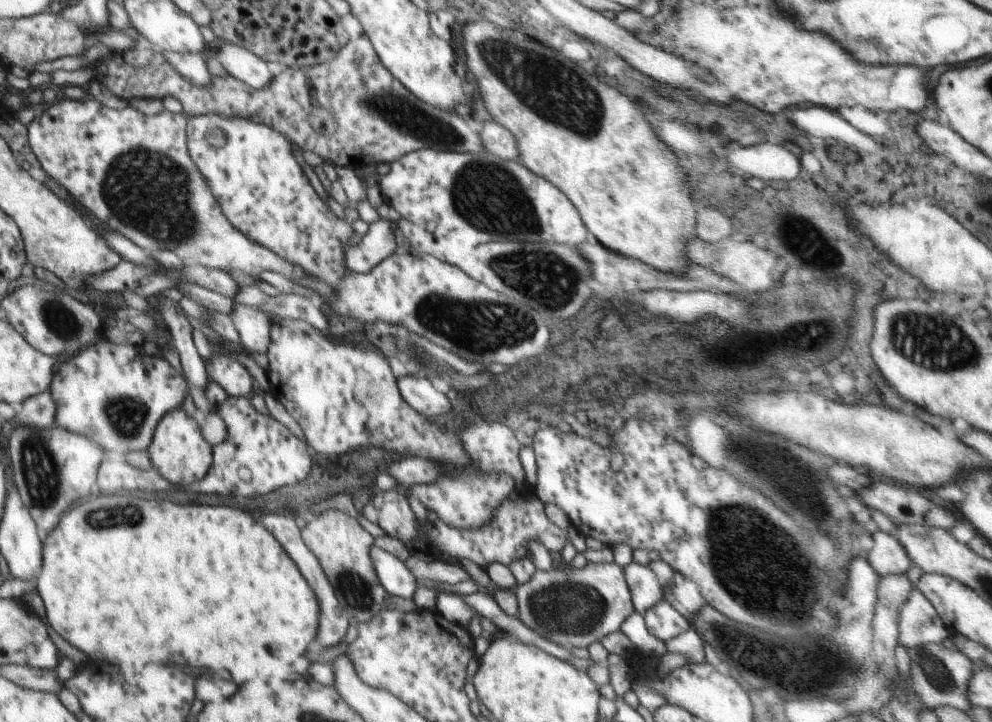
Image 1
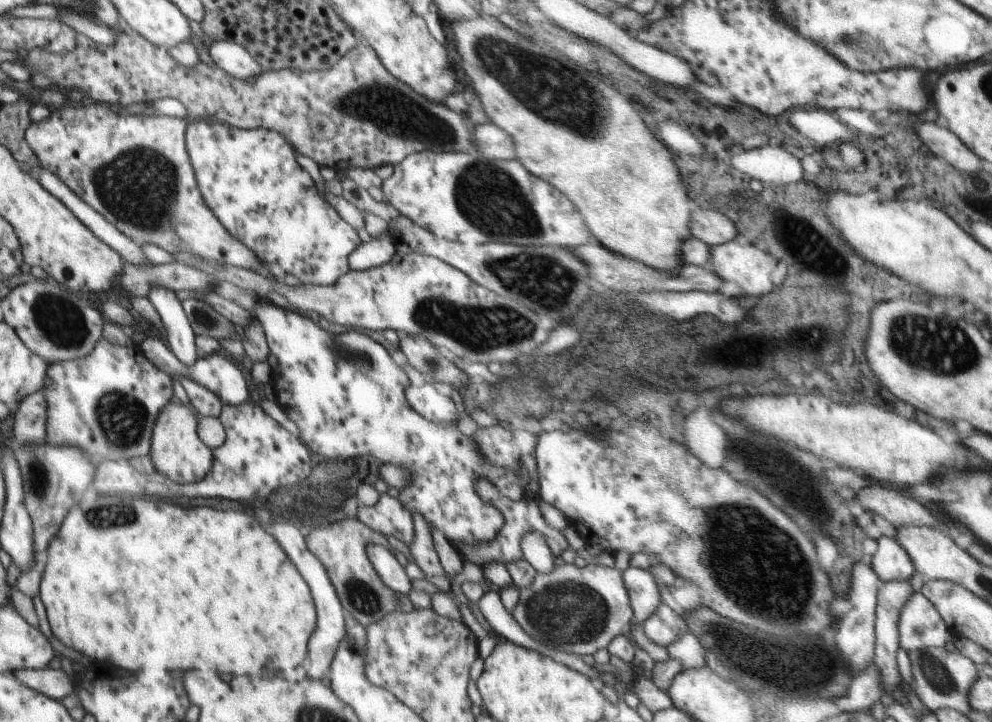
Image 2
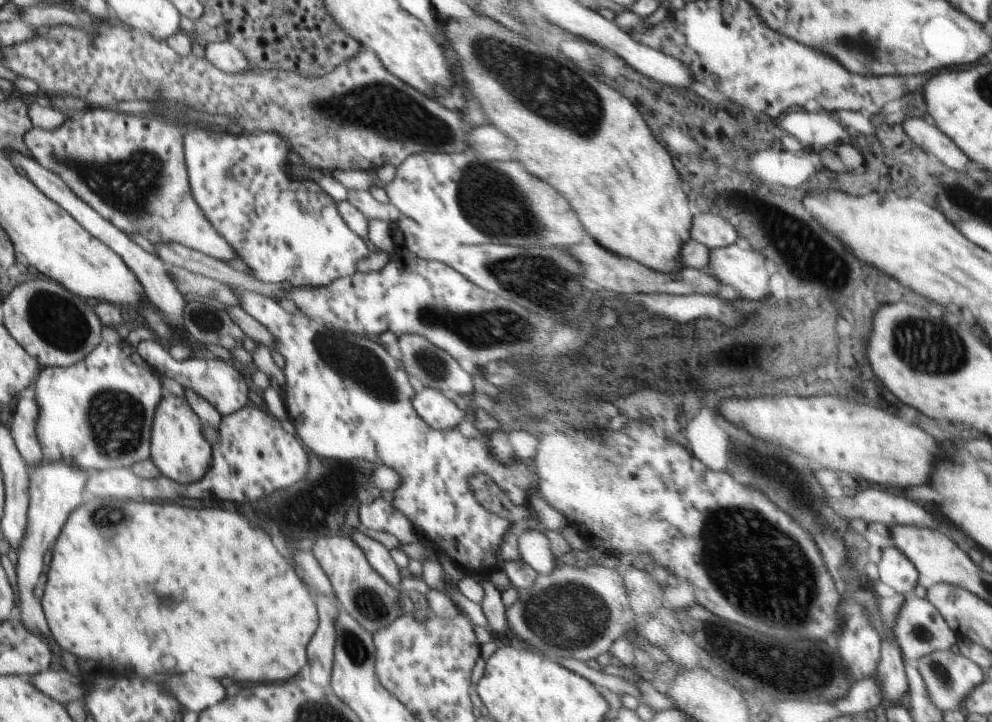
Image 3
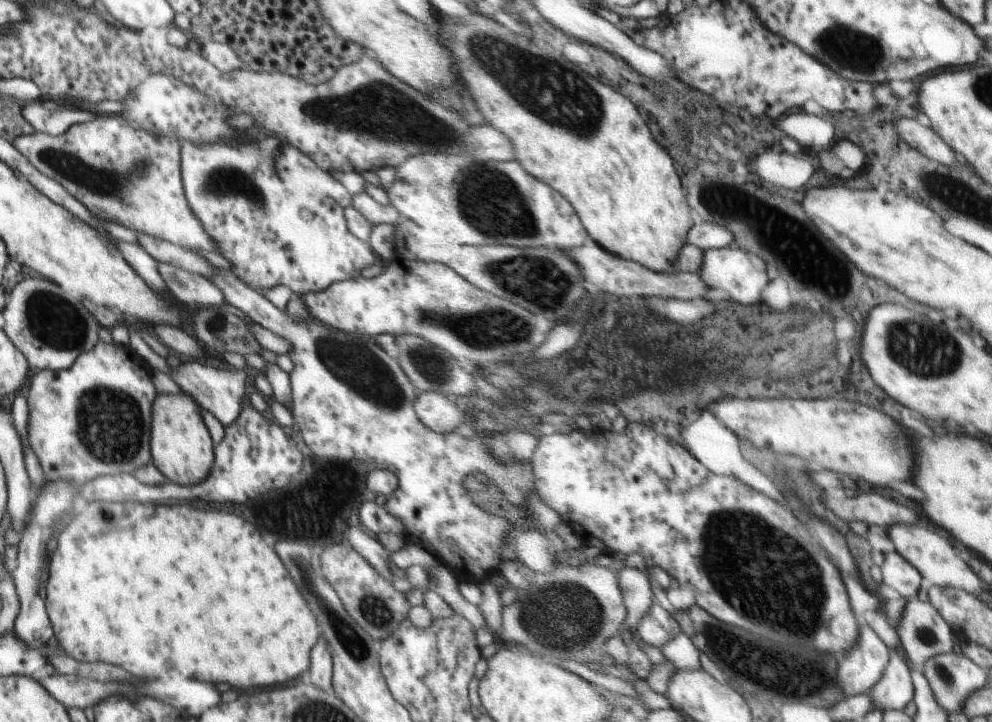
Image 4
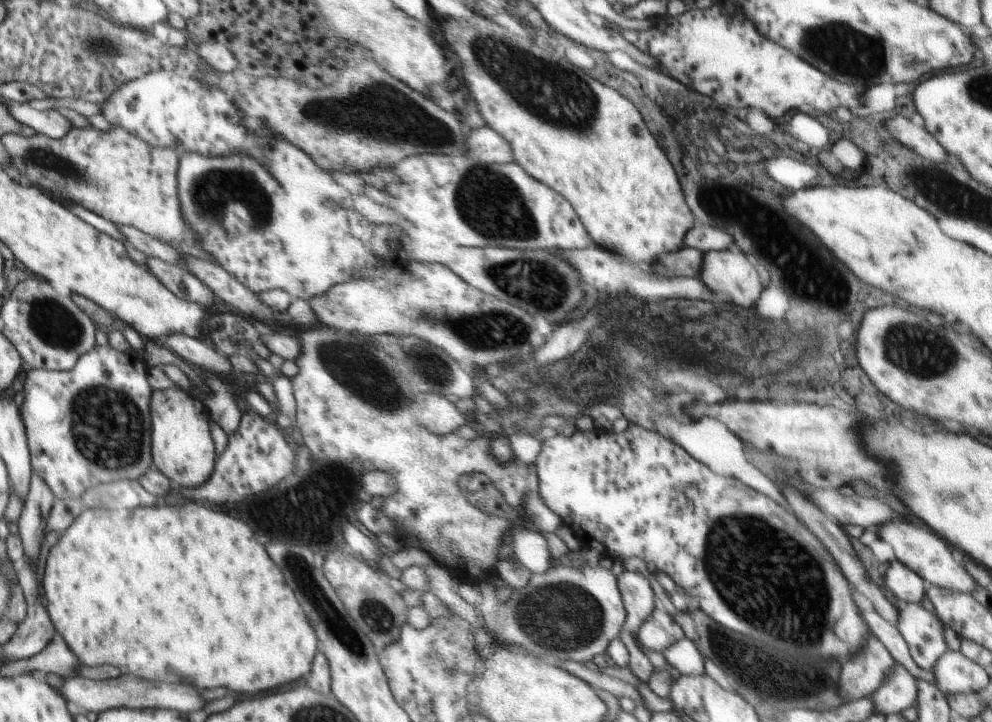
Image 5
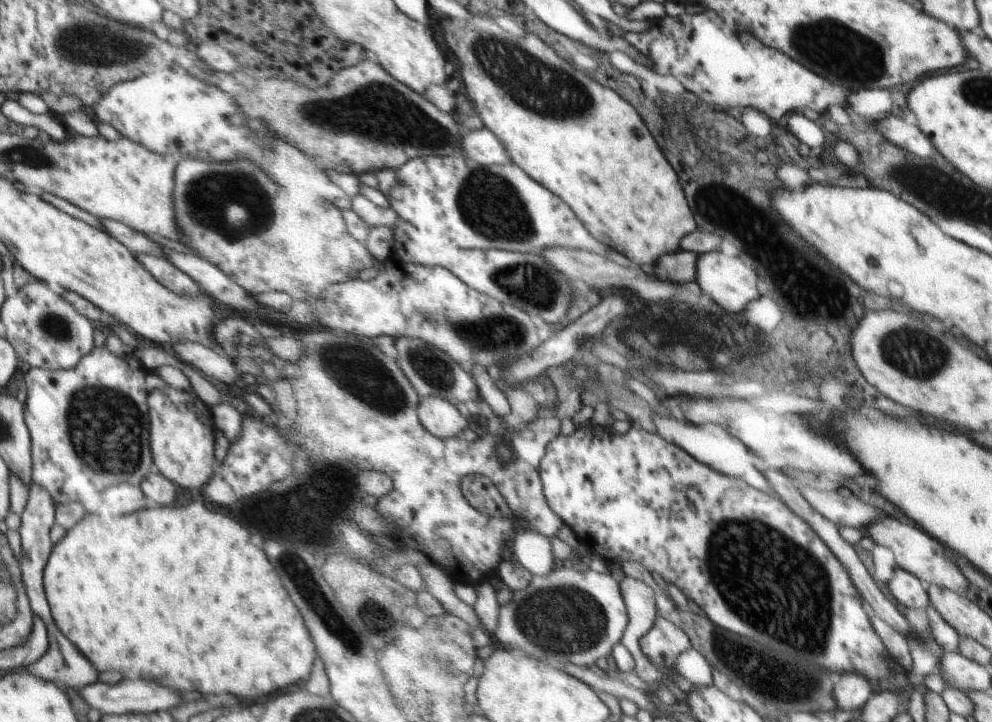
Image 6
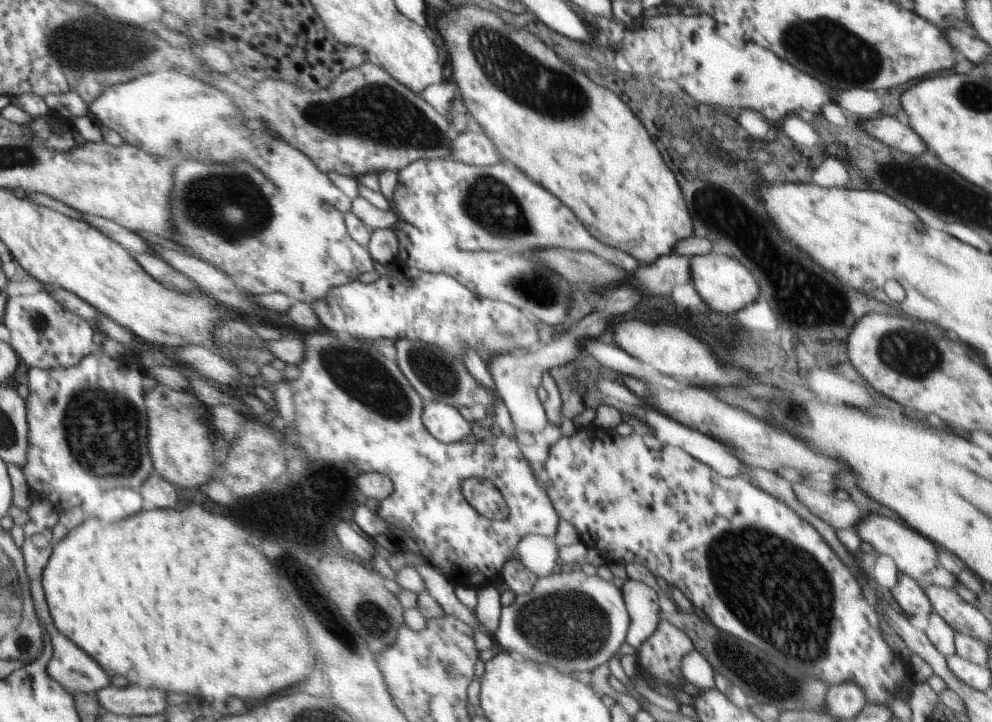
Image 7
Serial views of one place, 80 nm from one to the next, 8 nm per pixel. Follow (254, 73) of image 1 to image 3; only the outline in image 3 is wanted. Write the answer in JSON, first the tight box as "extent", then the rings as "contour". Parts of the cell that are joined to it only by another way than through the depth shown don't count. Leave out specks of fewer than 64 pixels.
{"extent":[204,41,250,73],"contour":[[[226,41],[205,44],[204,60],[224,73],[242,73],[250,69],[249,60],[245,54]]]}

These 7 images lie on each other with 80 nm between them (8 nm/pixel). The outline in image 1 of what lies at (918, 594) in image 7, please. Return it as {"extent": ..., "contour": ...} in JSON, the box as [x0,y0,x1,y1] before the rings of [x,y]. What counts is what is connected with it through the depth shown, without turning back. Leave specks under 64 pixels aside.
{"extent":[868,532,914,576],"contour":[[[879,532],[876,547],[868,556],[869,564],[883,576],[905,574],[914,562],[908,557],[904,547],[890,534]]]}

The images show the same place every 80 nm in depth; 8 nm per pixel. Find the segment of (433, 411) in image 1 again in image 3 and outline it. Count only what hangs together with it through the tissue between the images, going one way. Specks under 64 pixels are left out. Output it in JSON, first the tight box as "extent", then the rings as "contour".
{"extent":[412,387,465,432],"contour":[[[430,387],[416,392],[412,404],[426,424],[442,432],[456,429],[465,416],[454,401]]]}

